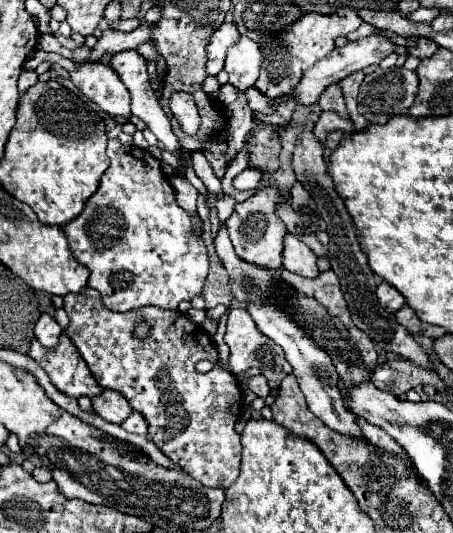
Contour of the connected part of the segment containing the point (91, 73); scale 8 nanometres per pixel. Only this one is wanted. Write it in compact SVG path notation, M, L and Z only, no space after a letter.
M35 50L29 60L25 60L25 68L37 68L39 62L47 60L49 63L57 63L61 67L65 68L71 76L71 80L75 82L75 86L85 94L89 96L101 110L105 110L107 114L111 116L123 116L123 118L129 118L131 116L131 104L129 104L129 90L121 84L121 78L117 76L117 72L113 72L113 68L105 66L103 62L75 62L75 60L69 60L61 55L51 52L41 52L41 50Z

